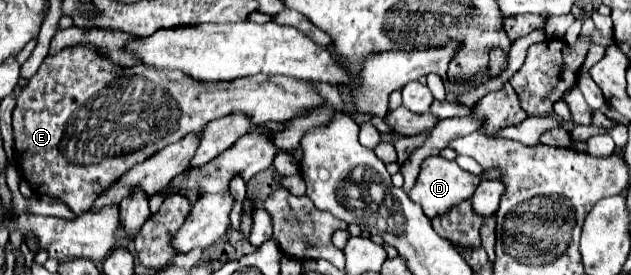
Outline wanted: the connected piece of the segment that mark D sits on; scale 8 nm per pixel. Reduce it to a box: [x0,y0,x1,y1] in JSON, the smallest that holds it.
[410,156,500,218]

